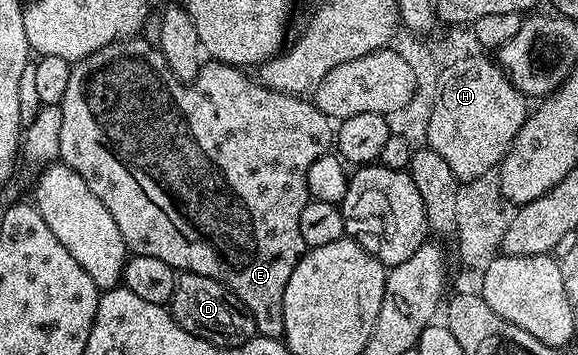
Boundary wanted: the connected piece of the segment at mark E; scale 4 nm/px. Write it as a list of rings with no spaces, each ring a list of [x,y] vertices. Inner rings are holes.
[[[123,37],[117,39],[115,43],[109,43],[104,49],[100,49],[96,53],[78,60],[77,63],[71,66],[70,76],[68,77],[68,90],[65,91],[60,104],[62,116],[60,117],[60,149],[58,150],[58,159],[64,166],[71,167],[73,171],[78,173],[84,179],[84,185],[88,185],[88,189],[92,189],[92,193],[96,193],[96,197],[100,197],[100,201],[104,201],[104,209],[108,209],[108,213],[112,213],[112,221],[116,221],[116,229],[120,229],[123,241],[125,241],[127,248],[133,254],[143,255],[144,257],[160,257],[160,261],[164,261],[169,267],[174,268],[175,272],[185,273],[191,271],[200,277],[208,277],[212,281],[223,283],[229,291],[236,293],[236,297],[240,297],[240,301],[244,301],[248,313],[252,313],[255,332],[261,338],[282,339],[284,336],[284,289],[288,289],[288,277],[292,277],[292,269],[296,269],[296,265],[302,260],[303,255],[308,250],[304,237],[300,237],[300,212],[304,209],[304,205],[311,200],[310,190],[308,189],[308,168],[312,165],[312,161],[316,161],[316,157],[325,155],[331,150],[332,144],[336,139],[336,131],[332,126],[332,121],[320,110],[318,104],[309,98],[287,95],[285,91],[273,91],[272,88],[265,87],[257,78],[251,77],[249,79],[246,76],[249,74],[243,68],[232,67],[228,63],[207,62],[202,70],[198,72],[198,76],[187,85],[172,73],[172,69],[168,69],[168,61],[164,61],[164,57],[157,46],[151,40],[149,43],[148,40],[142,38]]]

